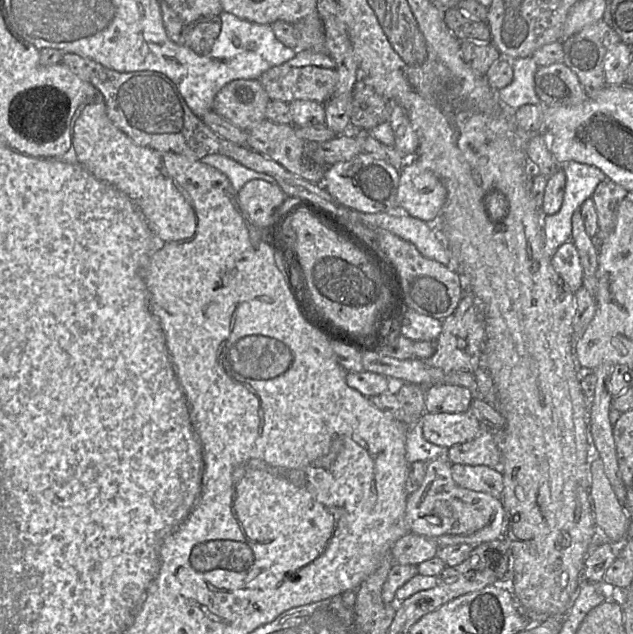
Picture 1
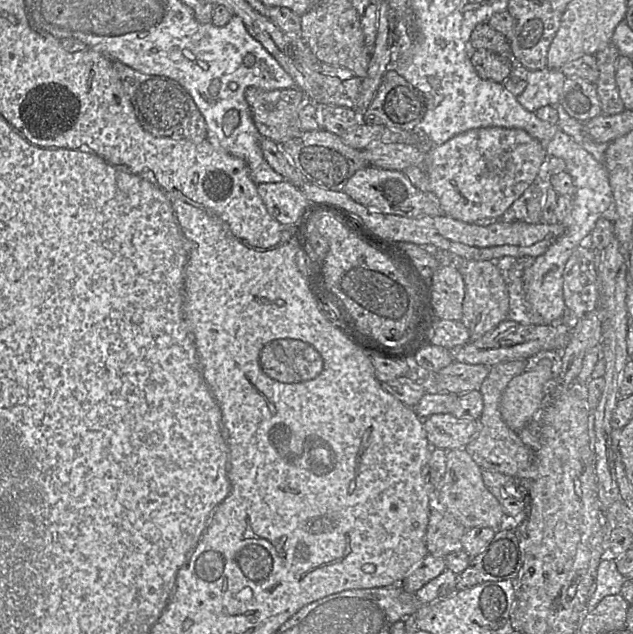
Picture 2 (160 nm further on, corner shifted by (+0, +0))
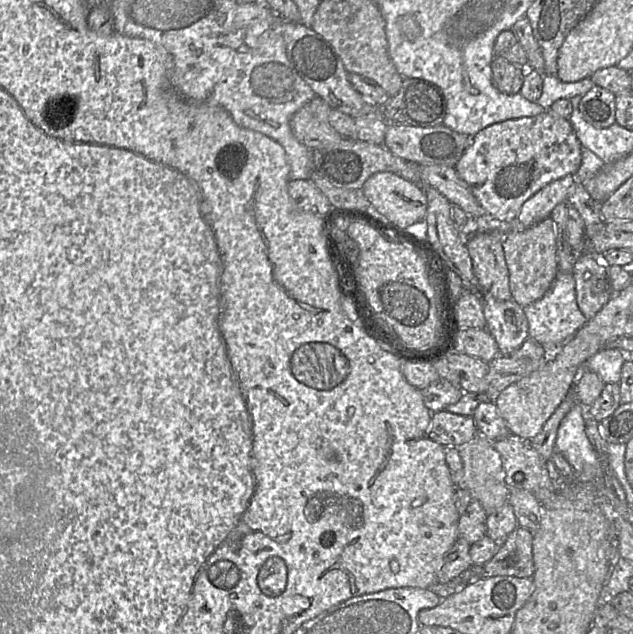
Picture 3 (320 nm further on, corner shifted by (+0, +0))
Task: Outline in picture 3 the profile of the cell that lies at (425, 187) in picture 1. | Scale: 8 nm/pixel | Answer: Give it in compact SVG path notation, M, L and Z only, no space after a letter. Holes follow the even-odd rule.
M547 109L537 116L509 119L480 130L471 136L469 146L454 168L489 216L501 222L510 222L516 218L525 201L550 182L575 174L581 161L582 145L569 119Z

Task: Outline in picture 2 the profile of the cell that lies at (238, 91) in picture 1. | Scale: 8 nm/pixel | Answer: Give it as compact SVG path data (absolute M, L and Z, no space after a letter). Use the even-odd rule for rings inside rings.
M249 87L245 91L253 121L259 133L277 143L298 136L302 130L299 112L309 102L298 87L262 90Z

